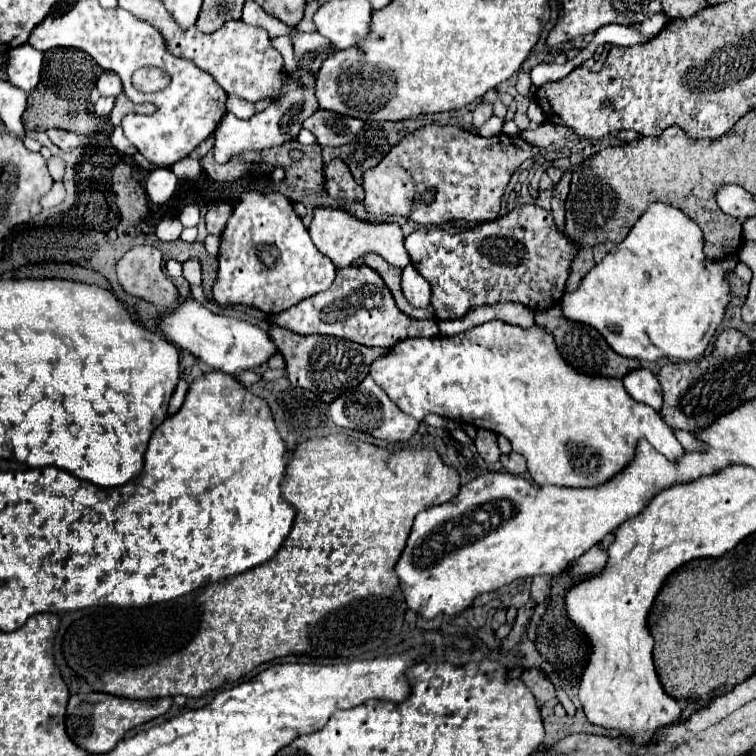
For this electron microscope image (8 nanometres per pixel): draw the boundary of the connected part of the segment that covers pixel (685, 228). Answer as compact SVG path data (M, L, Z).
M657 202L657 204L651 204L647 208L647 212L635 222L635 226L627 234L627 238L621 244L617 244L615 250L607 252L607 256L599 264L595 264L595 268L581 280L581 284L577 286L575 292L565 292L565 296L561 300L561 312L563 312L563 316L567 320L587 324L587 326L595 328L597 332L601 332L601 336L607 340L607 344L617 354L621 354L625 358L637 358L637 360L649 360L649 362L653 362L657 358L663 358L663 356L665 358L675 358L675 360L697 360L697 358L701 358L701 354L705 352L709 340L713 338L715 330L719 328L719 324L723 320L723 314L725 314L725 308L727 308L727 304L731 300L731 290L729 290L729 286L725 282L725 276L727 276L727 272L731 272L735 268L735 264L737 264L735 258L717 260L717 262L705 258L705 254L703 254L703 232L701 232L701 228L687 214L683 214L681 210L677 210L677 208L669 206L669 204Z

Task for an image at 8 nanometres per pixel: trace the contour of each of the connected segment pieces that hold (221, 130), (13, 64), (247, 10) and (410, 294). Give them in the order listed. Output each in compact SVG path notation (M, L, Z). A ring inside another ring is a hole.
M299 32L293 38L295 64L297 64L301 80L291 78L291 76L285 78L285 82L283 82L283 86L279 90L279 96L275 100L271 100L271 104L265 110L257 112L249 120L239 120L237 116L233 116L229 112L223 116L223 120L221 120L219 128L217 128L217 138L215 138L215 160L219 164L231 160L233 156L241 154L243 150L257 150L259 152L263 148L281 146L281 144L285 144L289 140L295 140L295 136L301 130L303 120L307 120L311 114L315 114L319 110L319 104L317 104L317 98L315 98L315 76L317 76L321 64L325 62L329 46L331 46L331 42L325 36L321 36L319 32ZM305 54L313 54L313 60L309 62L307 68L301 68L299 60Z
M21 44L9 52L9 64L5 68L9 82L23 92L31 92L39 84L43 64L43 52L31 48L29 44Z
M247 2L243 6L243 16L241 16L243 22L247 24L253 24L253 26L263 26L265 30L269 30L269 36L289 36L291 34L291 28L281 24L277 18L273 18L271 14L267 14L261 6L257 6L255 2Z
M409 264L409 266L403 268L401 290L403 290L403 296L407 298L407 302L411 306L417 306L417 308L429 306L429 294L431 294L429 282L421 274L417 274L417 270L413 268L413 264Z

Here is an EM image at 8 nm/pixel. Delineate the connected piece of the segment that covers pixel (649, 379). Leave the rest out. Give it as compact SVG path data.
M645 368L633 370L623 378L623 386L629 392L629 396L635 398L637 402L643 402L655 410L661 410L661 386L653 372Z

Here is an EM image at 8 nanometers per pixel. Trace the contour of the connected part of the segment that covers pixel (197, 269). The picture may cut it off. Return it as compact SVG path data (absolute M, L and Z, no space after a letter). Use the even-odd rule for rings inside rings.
M197 260L183 262L183 278L189 284L201 284L201 266L199 266Z

